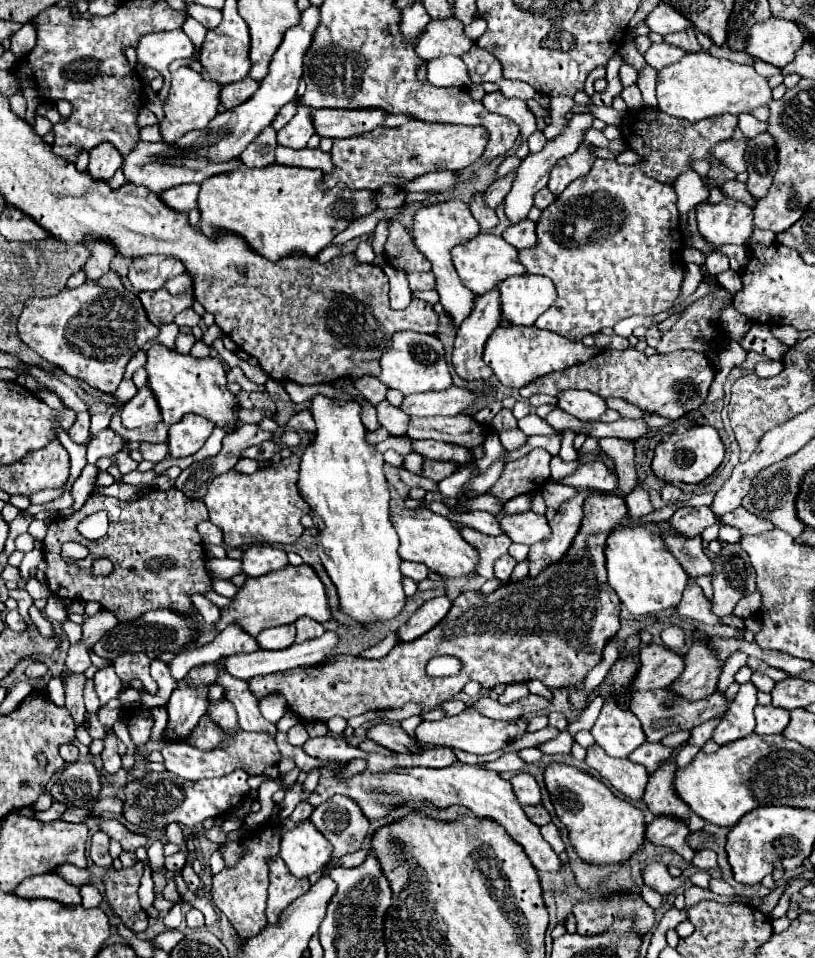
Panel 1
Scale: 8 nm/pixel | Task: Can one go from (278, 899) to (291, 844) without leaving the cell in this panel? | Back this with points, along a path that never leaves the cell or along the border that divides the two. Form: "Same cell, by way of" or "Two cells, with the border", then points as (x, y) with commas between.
Two cells, with the border (279, 857), (284, 860), (293, 876), (308, 878)

